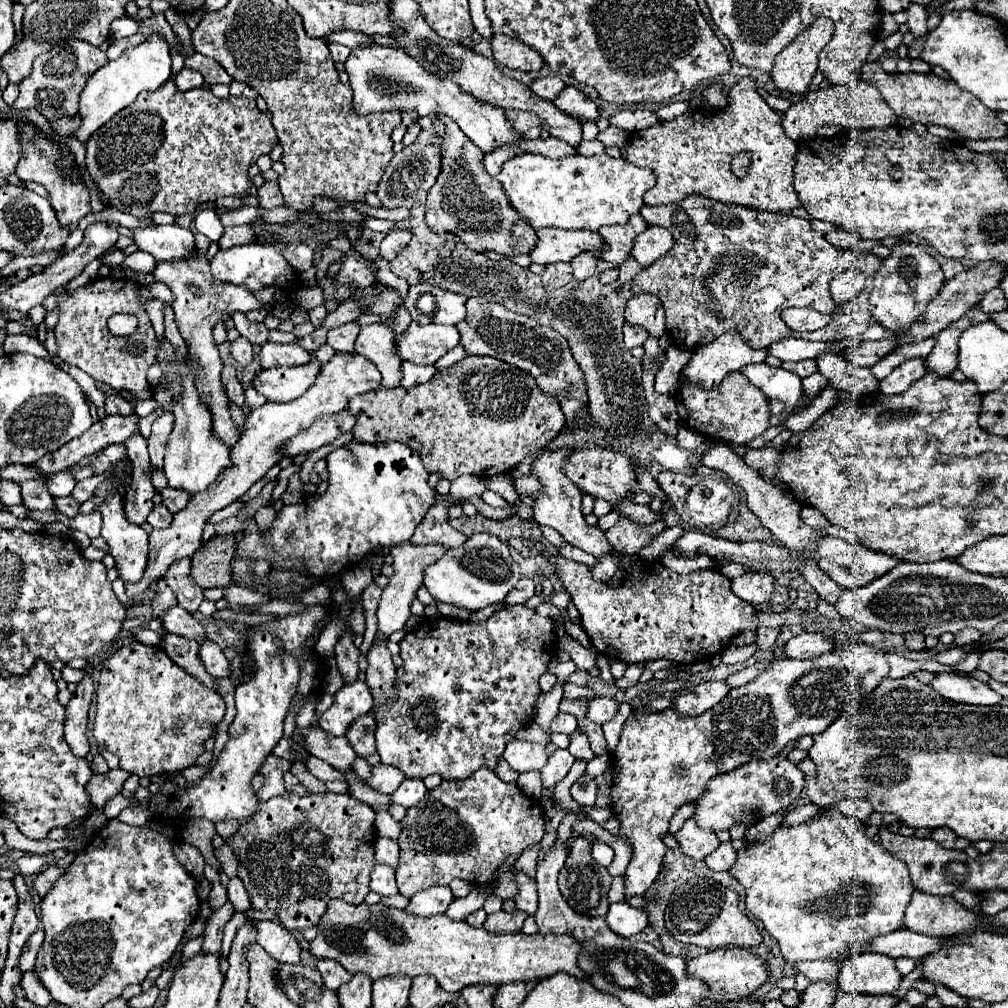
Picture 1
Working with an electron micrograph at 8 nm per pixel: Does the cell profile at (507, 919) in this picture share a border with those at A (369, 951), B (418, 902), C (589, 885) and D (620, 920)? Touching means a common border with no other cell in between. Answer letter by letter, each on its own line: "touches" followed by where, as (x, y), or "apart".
A: touches (499, 933)
B: apart
C: apart
D: apart

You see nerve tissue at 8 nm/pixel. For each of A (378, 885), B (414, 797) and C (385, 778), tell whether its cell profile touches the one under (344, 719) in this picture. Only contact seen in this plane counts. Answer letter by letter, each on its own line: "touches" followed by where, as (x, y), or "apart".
A: apart
B: apart
C: apart

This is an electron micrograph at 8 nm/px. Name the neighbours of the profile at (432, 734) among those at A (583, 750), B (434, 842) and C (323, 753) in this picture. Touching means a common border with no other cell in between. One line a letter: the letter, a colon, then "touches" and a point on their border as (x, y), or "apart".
A: apart
B: touches (470, 775)
C: apart

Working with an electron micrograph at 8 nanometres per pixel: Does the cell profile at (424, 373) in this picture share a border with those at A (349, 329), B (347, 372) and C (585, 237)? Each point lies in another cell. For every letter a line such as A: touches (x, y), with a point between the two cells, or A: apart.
A: apart
B: apart
C: apart

